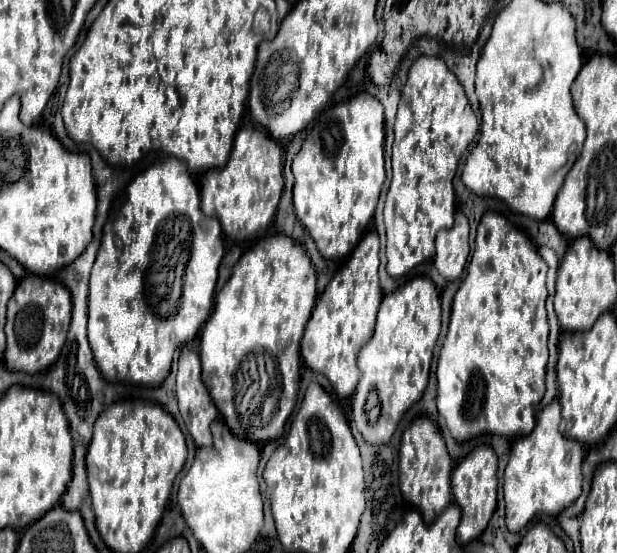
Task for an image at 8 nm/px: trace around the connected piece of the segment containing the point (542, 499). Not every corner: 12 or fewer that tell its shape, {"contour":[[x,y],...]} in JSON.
{"contour":[[553,399],[505,467],[507,529],[581,495],[583,447]]}

